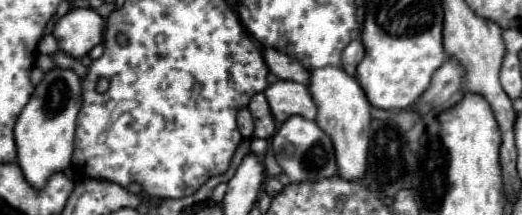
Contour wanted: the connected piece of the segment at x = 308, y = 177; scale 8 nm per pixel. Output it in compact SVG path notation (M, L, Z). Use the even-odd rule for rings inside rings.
M299 115L289 117L273 137L273 151L277 163L281 165L283 173L291 179L291 183L323 181L337 175L337 163L335 163L331 139L319 129L315 121L307 121Z

